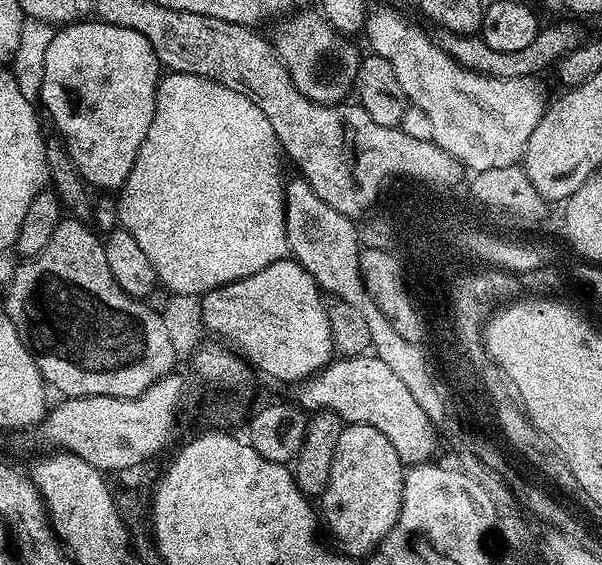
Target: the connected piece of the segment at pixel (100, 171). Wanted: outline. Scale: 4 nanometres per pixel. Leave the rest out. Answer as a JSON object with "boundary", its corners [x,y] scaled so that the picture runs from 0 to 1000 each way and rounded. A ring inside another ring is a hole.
{"boundary":[[[151,34],[101,46],[91,57],[75,99],[66,186],[90,212],[95,241],[106,251],[120,288],[151,336],[196,338],[213,317],[233,253],[239,253],[239,239],[246,239],[246,225],[252,225],[264,142],[266,117],[252,76],[246,76],[233,55],[219,55],[219,48],[196,48]]]}

